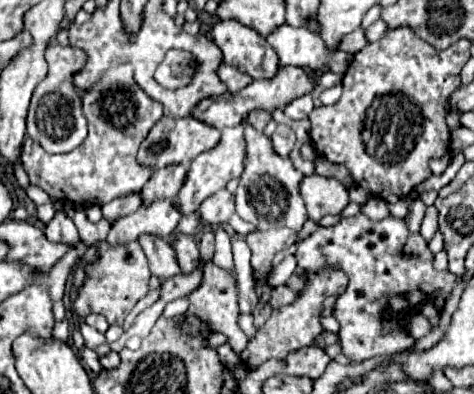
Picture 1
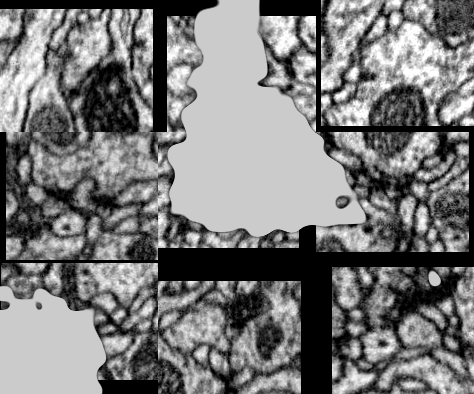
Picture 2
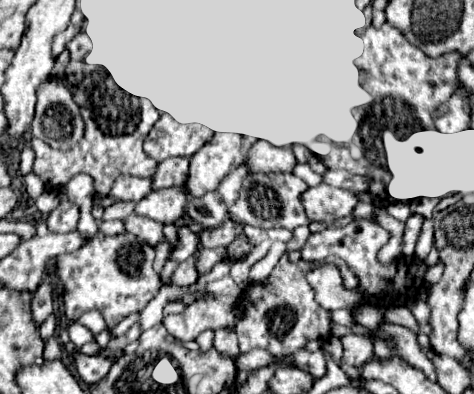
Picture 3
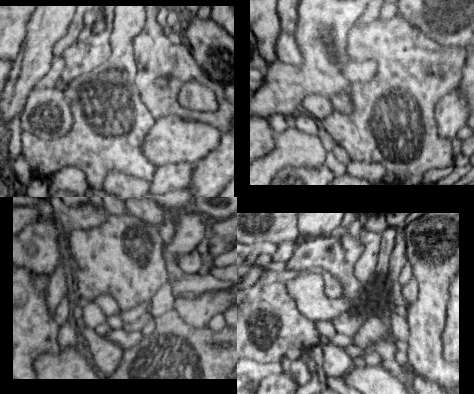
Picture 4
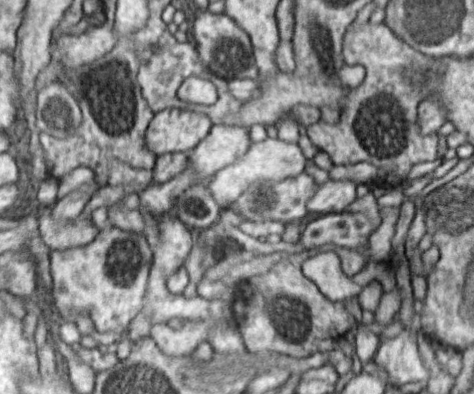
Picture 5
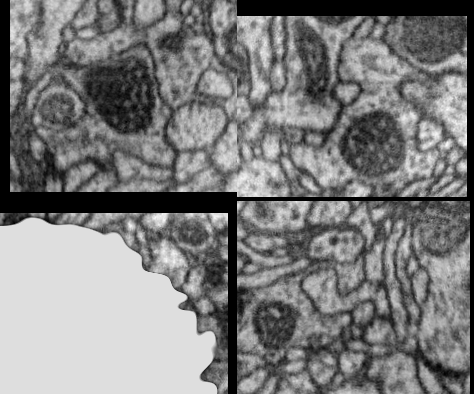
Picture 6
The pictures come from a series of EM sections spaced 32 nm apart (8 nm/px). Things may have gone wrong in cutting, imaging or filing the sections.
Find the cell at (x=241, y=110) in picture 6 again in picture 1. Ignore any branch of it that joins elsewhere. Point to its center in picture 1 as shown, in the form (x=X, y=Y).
(x=235, y=80)

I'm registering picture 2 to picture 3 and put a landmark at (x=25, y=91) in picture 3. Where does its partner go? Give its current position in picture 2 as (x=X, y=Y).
(x=17, y=97)

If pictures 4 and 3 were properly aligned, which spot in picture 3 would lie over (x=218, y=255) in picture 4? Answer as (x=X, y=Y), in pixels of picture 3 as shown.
(x=211, y=267)

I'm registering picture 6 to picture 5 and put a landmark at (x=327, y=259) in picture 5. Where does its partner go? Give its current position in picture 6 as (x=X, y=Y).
(x=327, y=275)

